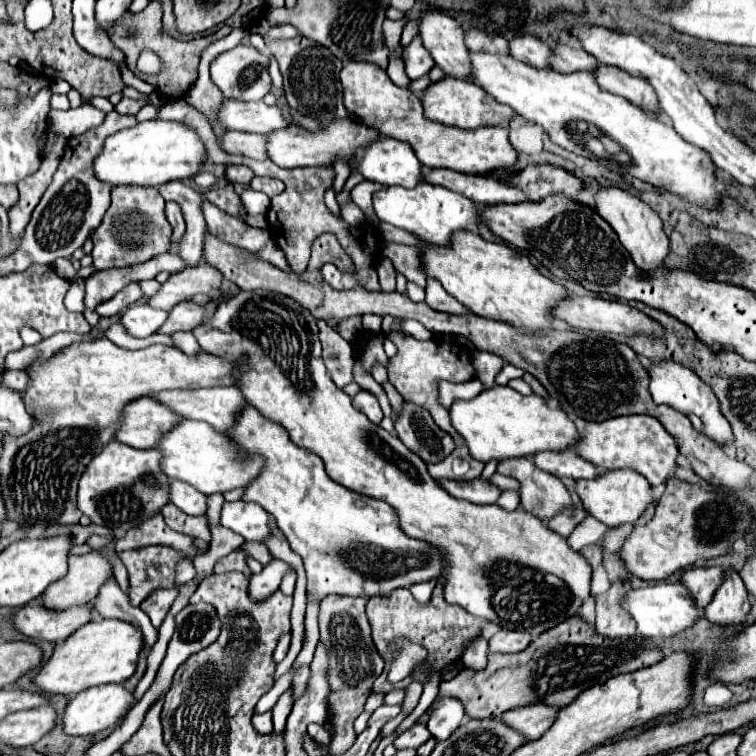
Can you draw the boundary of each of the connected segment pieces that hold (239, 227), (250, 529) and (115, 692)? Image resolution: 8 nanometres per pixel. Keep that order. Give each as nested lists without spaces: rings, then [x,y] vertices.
[[[204,200],[204,218],[208,224],[208,234],[214,238],[220,238],[222,242],[228,242],[236,248],[244,248],[250,252],[258,252],[270,238],[270,234],[248,226],[244,220],[226,214],[224,210],[216,208],[208,200]]]
[[[224,502],[222,526],[240,534],[246,542],[264,542],[268,536],[268,512],[252,502]]]
[[[102,684],[82,690],[72,698],[64,712],[64,732],[70,736],[92,736],[106,728],[114,728],[116,722],[134,706],[134,692],[128,692],[124,684]]]

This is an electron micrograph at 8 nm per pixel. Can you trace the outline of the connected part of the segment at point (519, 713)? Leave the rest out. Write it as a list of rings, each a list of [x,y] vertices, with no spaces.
[[[520,706],[520,710],[508,710],[502,720],[522,732],[528,740],[538,740],[556,720],[558,710],[552,706]]]

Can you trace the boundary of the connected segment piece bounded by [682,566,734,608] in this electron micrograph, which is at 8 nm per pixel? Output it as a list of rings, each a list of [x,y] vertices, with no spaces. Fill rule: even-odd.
[[[702,566],[702,568],[690,568],[684,572],[682,582],[690,588],[692,598],[700,608],[708,606],[712,602],[714,592],[720,588],[720,582],[726,578],[726,574],[734,568],[724,568],[724,566]]]

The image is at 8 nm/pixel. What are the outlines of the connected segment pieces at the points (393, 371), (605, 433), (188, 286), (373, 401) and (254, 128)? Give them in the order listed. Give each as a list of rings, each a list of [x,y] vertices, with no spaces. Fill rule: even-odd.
[[[396,320],[390,328],[388,338],[396,344],[398,352],[396,356],[390,358],[388,362],[388,380],[394,384],[394,388],[402,394],[404,400],[410,400],[422,408],[426,408],[434,422],[446,430],[456,444],[464,444],[464,440],[460,438],[460,434],[456,434],[456,430],[452,430],[452,424],[448,422],[448,409],[444,408],[438,402],[438,382],[440,380],[448,380],[448,382],[468,382],[474,378],[474,368],[470,364],[470,352],[468,348],[448,342],[448,340],[416,340],[412,336],[406,336],[404,330],[400,330],[402,320]]]
[[[616,416],[596,424],[590,422],[586,426],[582,440],[574,446],[574,450],[586,460],[594,462],[602,472],[630,468],[642,474],[652,486],[660,486],[666,482],[668,472],[676,464],[678,456],[674,438],[652,416]]]
[[[208,264],[184,268],[182,272],[172,274],[170,280],[162,284],[158,294],[150,296],[148,306],[160,310],[172,310],[172,306],[190,300],[196,294],[210,294],[212,290],[222,288],[222,284],[224,284],[224,276],[220,274],[220,270]]]
[[[360,390],[360,392],[352,398],[352,406],[354,406],[356,410],[364,412],[372,424],[380,424],[380,420],[382,420],[382,410],[380,410],[378,398],[376,398],[374,394],[368,394],[366,390]]]
[[[228,100],[222,104],[218,120],[226,126],[226,130],[258,132],[258,134],[270,134],[272,130],[290,126],[284,120],[282,110],[278,106],[268,106],[262,100],[258,102]]]

